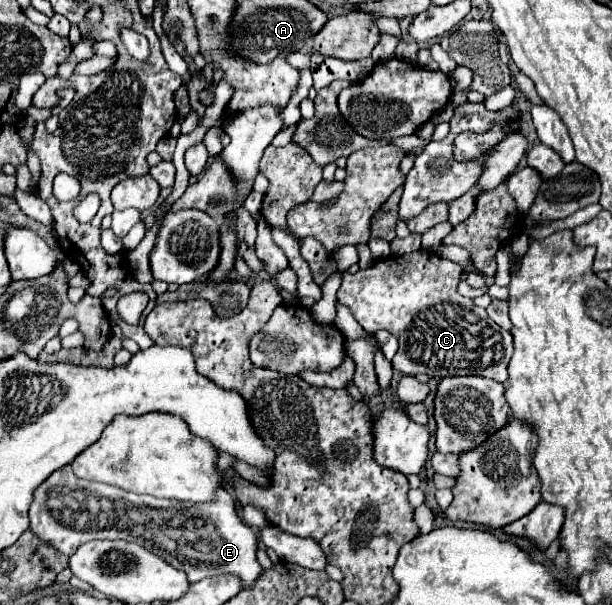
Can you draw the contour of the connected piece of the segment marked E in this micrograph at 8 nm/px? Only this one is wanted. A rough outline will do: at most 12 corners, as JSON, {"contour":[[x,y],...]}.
{"contour":[[50,475],[30,529],[64,555],[92,539],[144,545],[192,583],[250,587],[258,533],[208,503]]}

